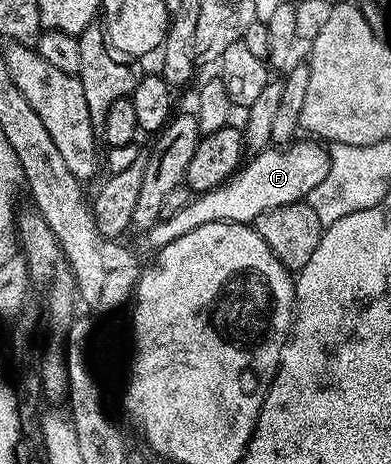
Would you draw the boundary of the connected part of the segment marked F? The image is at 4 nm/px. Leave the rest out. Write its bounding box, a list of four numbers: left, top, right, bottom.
[147,138,323,250]

